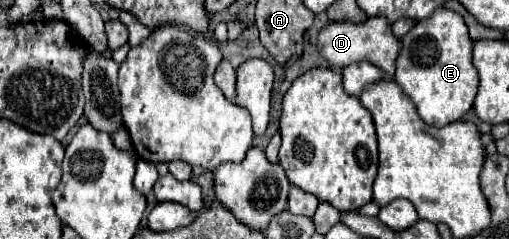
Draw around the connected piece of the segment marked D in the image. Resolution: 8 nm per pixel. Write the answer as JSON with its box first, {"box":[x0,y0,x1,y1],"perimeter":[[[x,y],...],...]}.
{"box":[317,16,399,76],"perimeter":[[[383,16],[367,18],[361,24],[353,22],[329,22],[321,28],[319,40],[317,40],[321,56],[329,62],[331,68],[345,68],[353,62],[371,62],[385,74],[393,76],[395,72],[395,58],[399,54],[399,42],[391,34],[391,26]]]}

